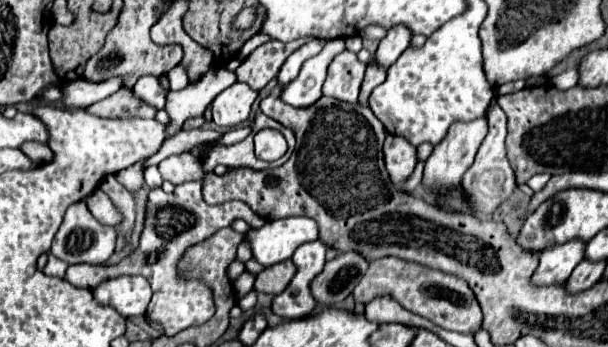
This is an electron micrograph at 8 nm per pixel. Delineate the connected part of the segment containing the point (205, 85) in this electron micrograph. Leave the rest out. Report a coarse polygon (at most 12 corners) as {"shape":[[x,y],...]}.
{"shape":[[216,67],[186,89],[168,93],[170,137],[188,117],[236,83],[236,73]]}

